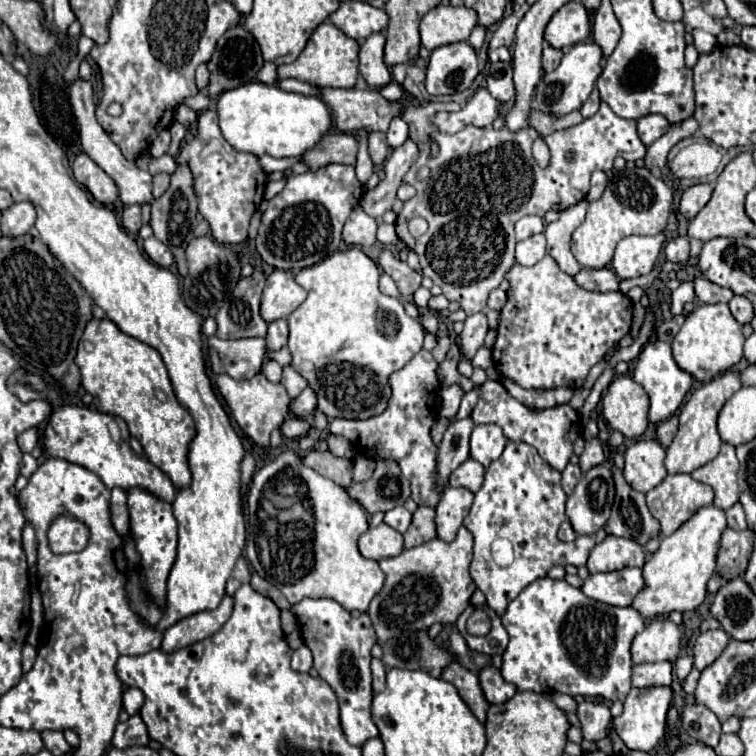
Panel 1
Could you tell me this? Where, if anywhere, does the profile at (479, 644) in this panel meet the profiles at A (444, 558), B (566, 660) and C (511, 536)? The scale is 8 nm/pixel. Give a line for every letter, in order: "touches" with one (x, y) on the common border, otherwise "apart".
A: touches (459, 615)
B: touches (506, 634)
C: touches (492, 609)

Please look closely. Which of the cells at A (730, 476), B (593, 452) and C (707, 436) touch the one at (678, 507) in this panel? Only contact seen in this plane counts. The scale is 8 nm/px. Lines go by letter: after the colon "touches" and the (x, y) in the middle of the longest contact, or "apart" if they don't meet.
A: touches (706, 484)
B: apart
C: touches (678, 473)

